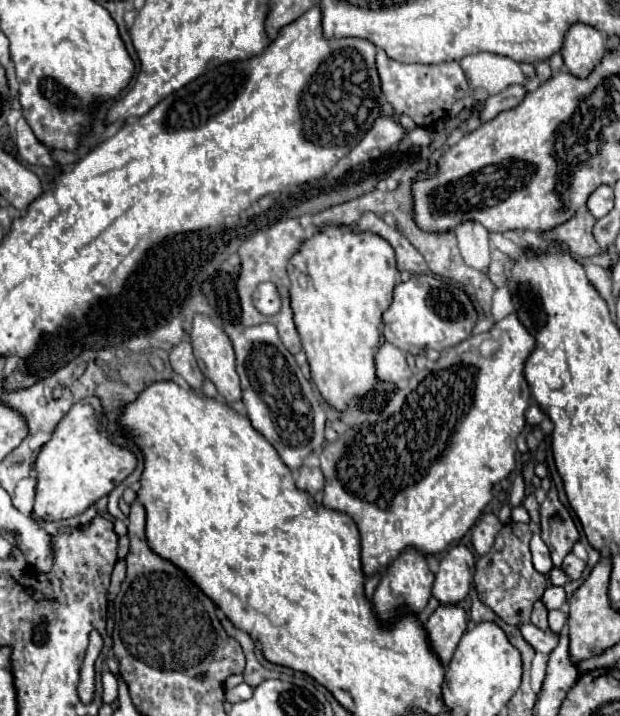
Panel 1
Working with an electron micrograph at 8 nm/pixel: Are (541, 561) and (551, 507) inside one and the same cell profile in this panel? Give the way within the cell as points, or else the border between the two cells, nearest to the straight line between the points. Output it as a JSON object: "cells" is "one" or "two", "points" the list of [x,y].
{"cells":"two","points":[[539,532],[542,536],[542,539],[544,540],[544,543],[546,543],[548,549],[550,550],[553,567]]}

